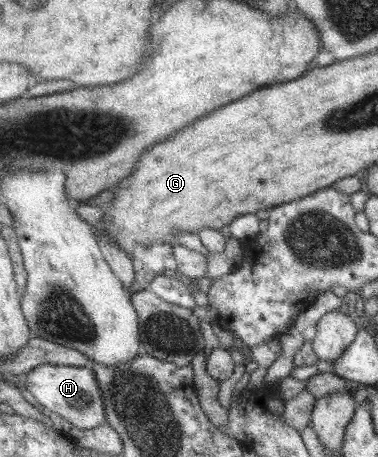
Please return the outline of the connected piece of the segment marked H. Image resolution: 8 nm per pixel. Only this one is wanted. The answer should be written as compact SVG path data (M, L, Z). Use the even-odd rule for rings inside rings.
M39 364L21 376L25 390L44 407L46 413L54 413L77 429L91 429L106 423L101 393L90 366L61 366Z

